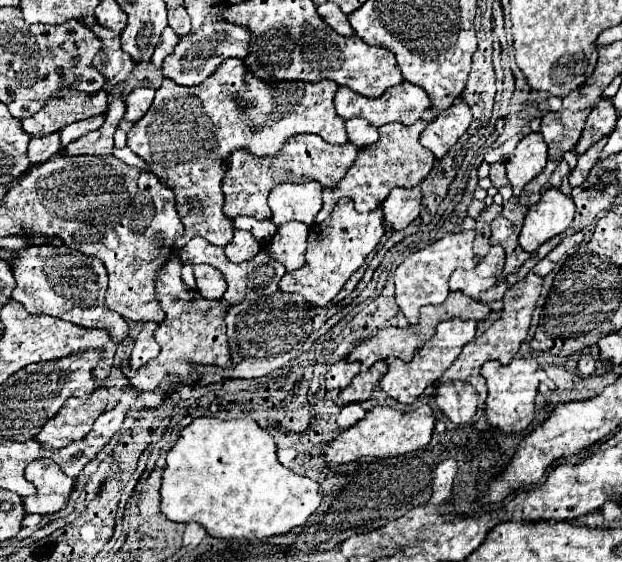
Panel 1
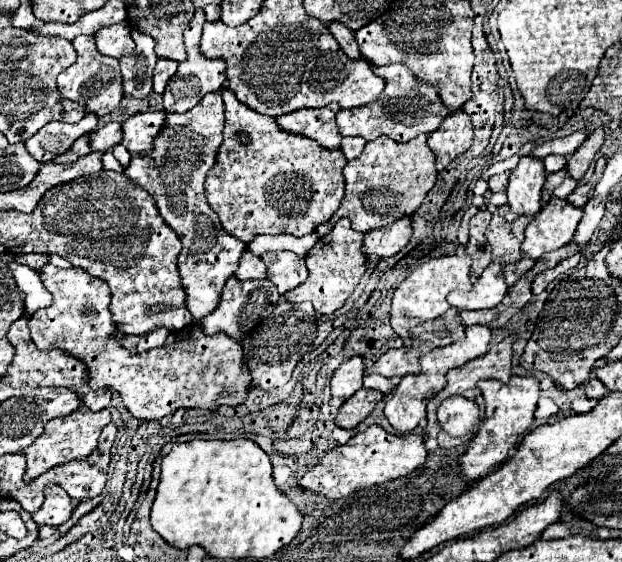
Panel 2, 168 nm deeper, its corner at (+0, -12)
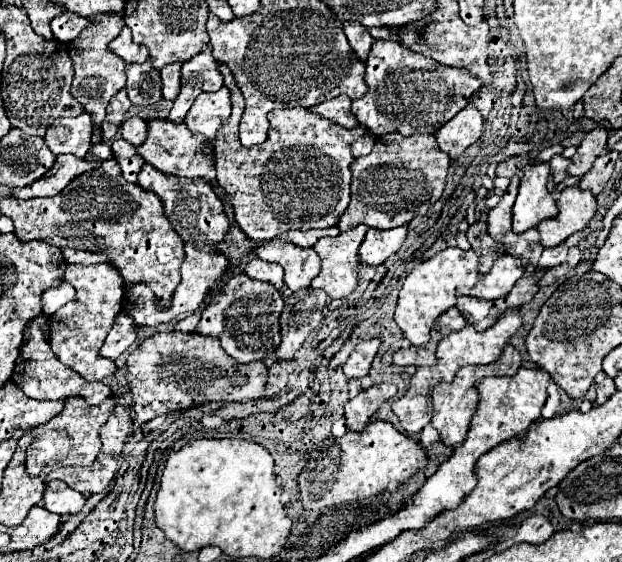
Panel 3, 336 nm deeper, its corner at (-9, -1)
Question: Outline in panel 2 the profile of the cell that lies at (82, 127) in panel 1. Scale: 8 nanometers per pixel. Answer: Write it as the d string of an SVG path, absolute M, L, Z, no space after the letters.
M107 122L103 128L99 128L99 130L89 134L91 150L105 152L105 150L113 148L115 144L121 144L121 136L123 136L121 124L119 122Z

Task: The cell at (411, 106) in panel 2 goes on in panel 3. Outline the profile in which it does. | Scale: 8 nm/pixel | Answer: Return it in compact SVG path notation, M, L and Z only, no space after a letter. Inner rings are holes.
M374 41L366 59L366 83L370 89L366 97L352 101L352 113L362 127L370 129L378 137L394 131L402 135L436 133L468 105L472 93L482 85L470 71L440 67L440 63L424 59L396 41ZM424 61L428 63L426 69L414 67Z

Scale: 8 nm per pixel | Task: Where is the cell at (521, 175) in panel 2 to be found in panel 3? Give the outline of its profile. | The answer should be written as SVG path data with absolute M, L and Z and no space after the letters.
M528 163L524 167L518 197L514 203L514 231L522 233L530 227L536 227L542 219L550 219L558 213L554 197L546 189L548 173L548 163Z

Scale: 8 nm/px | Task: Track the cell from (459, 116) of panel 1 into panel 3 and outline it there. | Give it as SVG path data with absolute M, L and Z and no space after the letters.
M468 103L466 109L458 113L458 117L452 117L438 129L438 147L444 153L448 153L450 159L458 159L464 153L464 149L478 141L478 137L482 135L482 121L484 119L480 111L472 103Z

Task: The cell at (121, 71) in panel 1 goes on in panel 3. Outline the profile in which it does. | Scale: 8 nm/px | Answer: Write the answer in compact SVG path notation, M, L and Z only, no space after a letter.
M102 13L98 17L92 17L92 21L94 23L88 25L66 47L74 63L74 81L70 91L76 97L76 101L84 107L84 111L88 111L94 117L94 127L100 127L106 115L108 101L126 85L126 75L124 75L126 63L108 49L108 43L122 31L124 21L122 21L122 15L116 15L116 13Z

